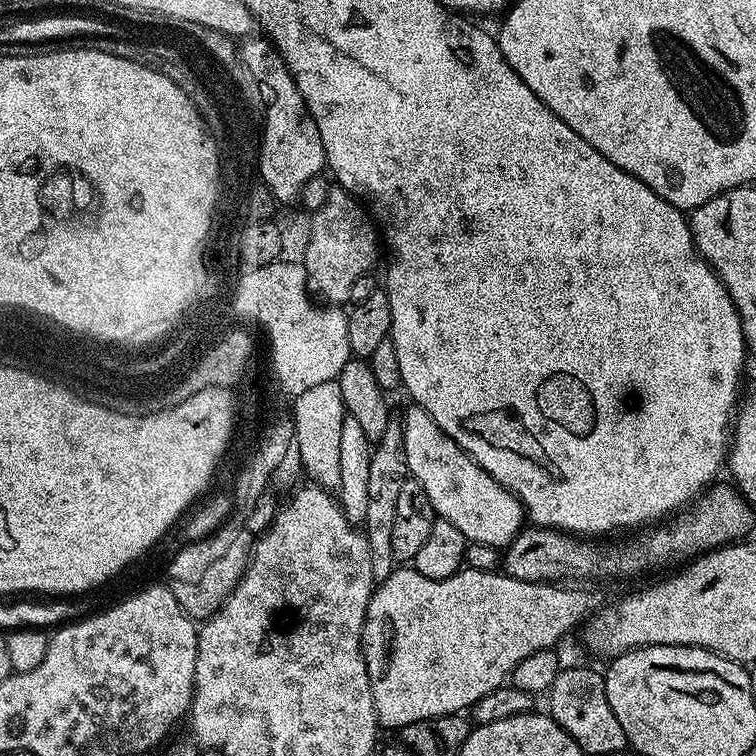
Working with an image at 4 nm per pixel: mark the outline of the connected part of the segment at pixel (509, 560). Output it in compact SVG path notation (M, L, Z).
M713 484L691 507L671 517L666 526L641 531L625 544L604 544L608 542L557 532L555 528L525 527L503 549L502 571L505 576L522 582L551 584L567 581L567 576L573 576L576 582L596 582L592 580L616 580L619 576L652 572L667 564L683 565L714 548L743 541L751 533L748 531L752 528L753 509L739 491L728 484Z

